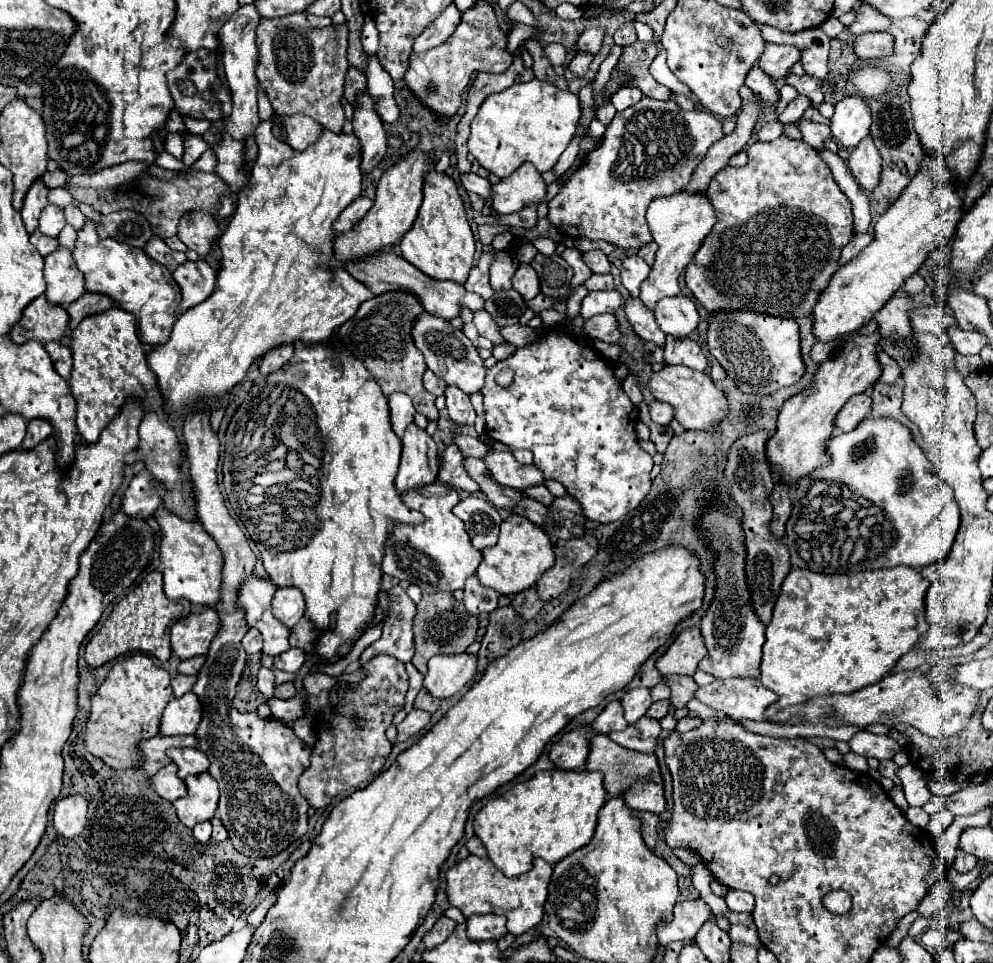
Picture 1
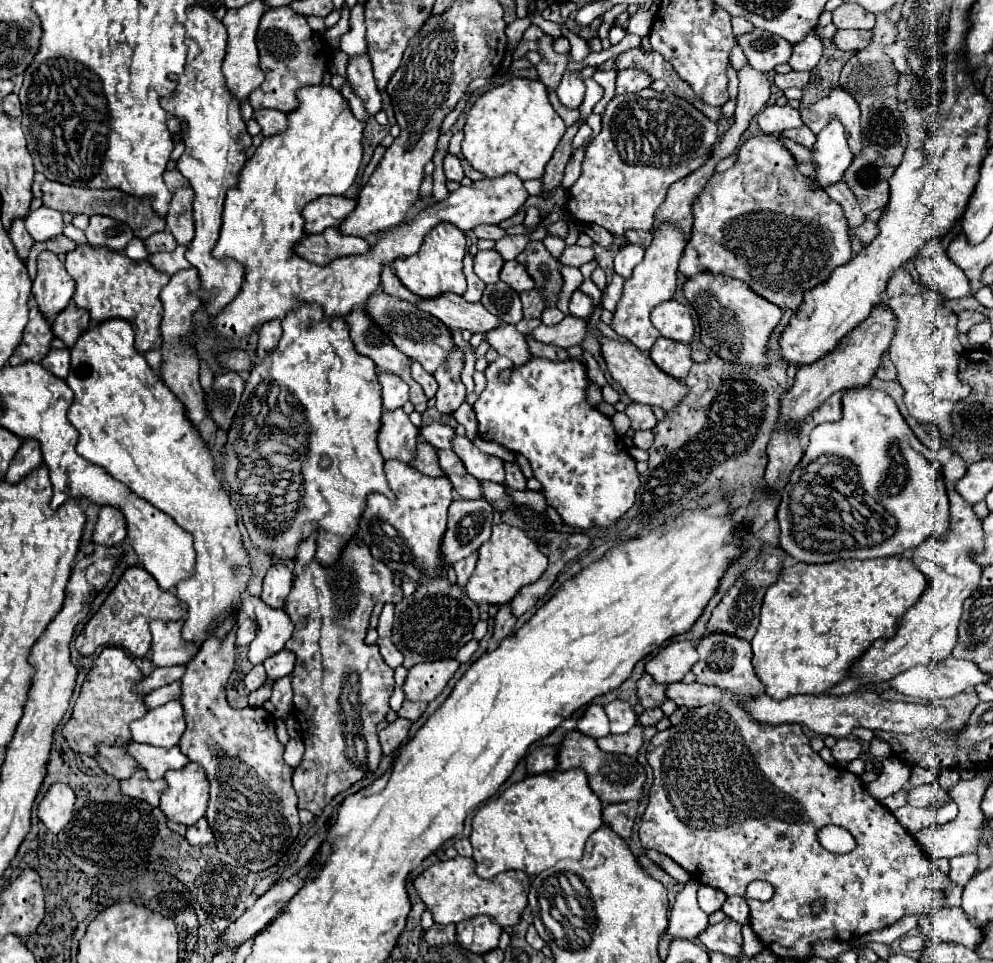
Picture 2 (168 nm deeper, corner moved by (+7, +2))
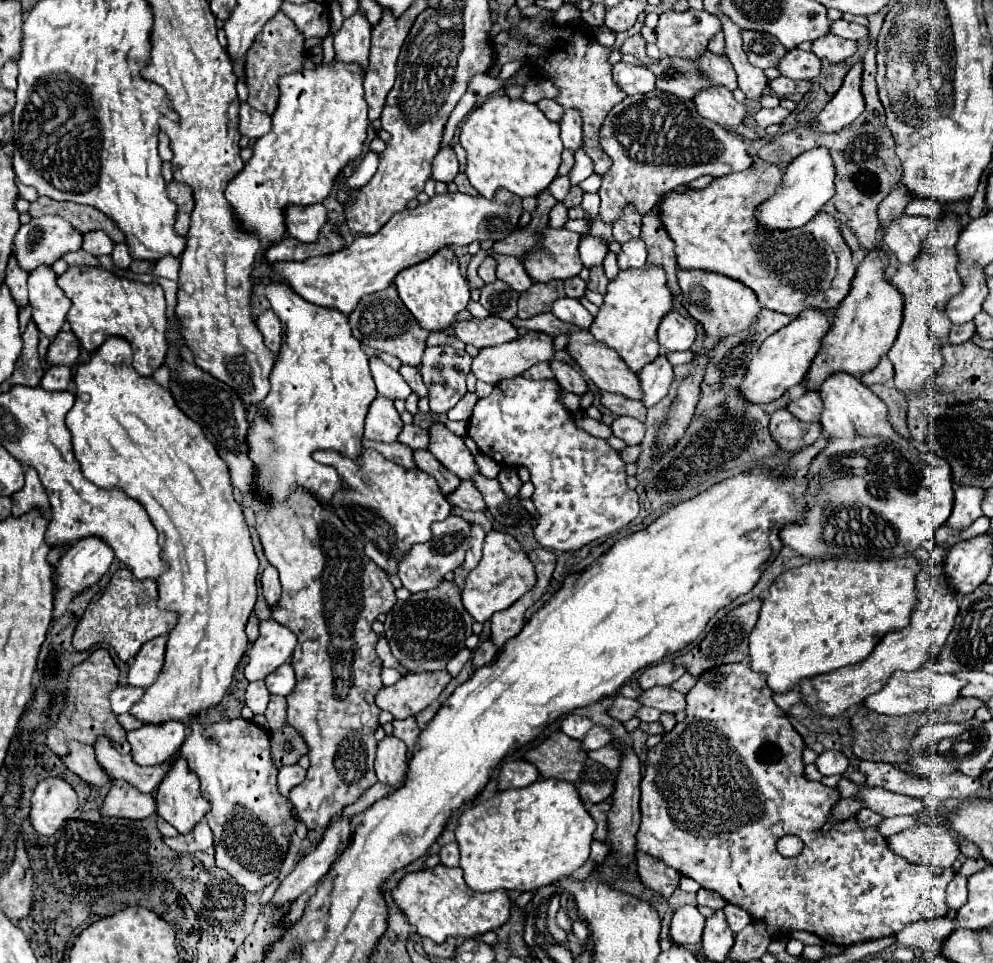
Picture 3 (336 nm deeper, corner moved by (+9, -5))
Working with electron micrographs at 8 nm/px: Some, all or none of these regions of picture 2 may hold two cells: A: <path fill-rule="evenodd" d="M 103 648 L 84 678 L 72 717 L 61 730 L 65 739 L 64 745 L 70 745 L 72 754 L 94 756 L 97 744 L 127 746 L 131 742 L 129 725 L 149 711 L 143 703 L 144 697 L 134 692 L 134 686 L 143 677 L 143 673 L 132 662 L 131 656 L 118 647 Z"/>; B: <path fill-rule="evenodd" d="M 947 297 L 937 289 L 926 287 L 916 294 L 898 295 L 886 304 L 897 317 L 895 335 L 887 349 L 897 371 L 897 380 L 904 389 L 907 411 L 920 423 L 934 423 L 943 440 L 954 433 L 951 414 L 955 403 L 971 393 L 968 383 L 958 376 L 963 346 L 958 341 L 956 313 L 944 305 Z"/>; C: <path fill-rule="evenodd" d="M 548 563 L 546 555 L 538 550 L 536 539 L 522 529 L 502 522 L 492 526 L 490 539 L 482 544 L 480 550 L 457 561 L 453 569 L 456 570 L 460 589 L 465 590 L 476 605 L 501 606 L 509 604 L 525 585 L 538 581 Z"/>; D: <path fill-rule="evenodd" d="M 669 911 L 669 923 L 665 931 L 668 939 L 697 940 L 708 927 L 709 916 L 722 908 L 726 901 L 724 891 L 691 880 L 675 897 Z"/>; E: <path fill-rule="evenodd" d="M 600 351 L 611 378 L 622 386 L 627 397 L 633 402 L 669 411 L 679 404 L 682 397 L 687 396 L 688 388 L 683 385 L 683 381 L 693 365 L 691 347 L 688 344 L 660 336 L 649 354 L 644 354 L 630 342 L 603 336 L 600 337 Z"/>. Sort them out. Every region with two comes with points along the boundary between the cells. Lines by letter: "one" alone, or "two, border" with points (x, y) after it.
A: one
B: one
C: two, border (479, 550), (475, 567), (465, 583), (465, 589)
D: two, border (699, 882), (696, 892), (697, 905), (708, 916)
E: two, border (649, 354), (649, 358), (661, 370), (682, 382)

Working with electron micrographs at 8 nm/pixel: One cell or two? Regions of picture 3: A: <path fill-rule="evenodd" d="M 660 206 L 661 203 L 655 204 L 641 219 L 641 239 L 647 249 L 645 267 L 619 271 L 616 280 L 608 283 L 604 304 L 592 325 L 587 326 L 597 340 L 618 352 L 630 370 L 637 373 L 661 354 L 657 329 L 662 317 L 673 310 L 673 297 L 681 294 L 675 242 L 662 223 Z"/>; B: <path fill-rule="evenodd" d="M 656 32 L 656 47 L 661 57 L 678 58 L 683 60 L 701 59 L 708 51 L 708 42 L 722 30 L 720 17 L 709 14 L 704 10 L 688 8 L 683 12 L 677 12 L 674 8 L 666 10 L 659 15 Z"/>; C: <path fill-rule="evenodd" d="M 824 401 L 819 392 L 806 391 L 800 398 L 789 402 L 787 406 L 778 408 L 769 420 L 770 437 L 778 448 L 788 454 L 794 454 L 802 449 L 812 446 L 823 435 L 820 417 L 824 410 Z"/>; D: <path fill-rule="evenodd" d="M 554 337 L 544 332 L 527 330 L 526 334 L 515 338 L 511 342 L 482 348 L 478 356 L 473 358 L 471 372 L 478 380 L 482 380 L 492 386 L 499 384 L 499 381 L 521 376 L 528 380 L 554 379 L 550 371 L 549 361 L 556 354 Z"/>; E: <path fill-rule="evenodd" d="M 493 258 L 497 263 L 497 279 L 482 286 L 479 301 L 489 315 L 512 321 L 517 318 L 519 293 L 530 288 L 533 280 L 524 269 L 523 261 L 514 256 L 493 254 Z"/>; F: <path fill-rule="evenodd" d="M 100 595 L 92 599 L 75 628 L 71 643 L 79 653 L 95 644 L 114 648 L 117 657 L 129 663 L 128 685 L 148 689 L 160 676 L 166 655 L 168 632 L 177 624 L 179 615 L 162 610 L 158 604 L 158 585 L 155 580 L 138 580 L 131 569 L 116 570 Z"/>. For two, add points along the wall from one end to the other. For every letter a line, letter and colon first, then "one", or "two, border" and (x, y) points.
A: two, border (645, 267), (654, 263), (659, 265), (664, 271), (666, 285), (674, 295)
B: one
C: two, border (787, 406), (787, 409), (803, 422), (818, 423)
D: two, border (548, 362), (539, 361), (533, 363), (521, 374)
E: two, border (496, 279), (500, 279), (519, 292)
F: two, border (167, 636), (157, 635), (149, 639), (128, 662)

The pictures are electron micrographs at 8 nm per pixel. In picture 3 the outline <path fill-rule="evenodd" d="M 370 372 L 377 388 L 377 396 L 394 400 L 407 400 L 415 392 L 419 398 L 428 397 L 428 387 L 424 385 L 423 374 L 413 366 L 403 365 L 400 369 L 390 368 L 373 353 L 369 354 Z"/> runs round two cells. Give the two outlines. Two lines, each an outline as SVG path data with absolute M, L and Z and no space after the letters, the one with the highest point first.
M373 353L369 354L370 372L377 388L377 396L394 400L407 400L412 394L412 389L406 380L400 375L399 369L390 368Z
M403 365L399 369L399 373L406 380L410 389L415 392L415 395L418 395L419 398L428 397L428 387L424 385L423 374L420 374L419 369Z

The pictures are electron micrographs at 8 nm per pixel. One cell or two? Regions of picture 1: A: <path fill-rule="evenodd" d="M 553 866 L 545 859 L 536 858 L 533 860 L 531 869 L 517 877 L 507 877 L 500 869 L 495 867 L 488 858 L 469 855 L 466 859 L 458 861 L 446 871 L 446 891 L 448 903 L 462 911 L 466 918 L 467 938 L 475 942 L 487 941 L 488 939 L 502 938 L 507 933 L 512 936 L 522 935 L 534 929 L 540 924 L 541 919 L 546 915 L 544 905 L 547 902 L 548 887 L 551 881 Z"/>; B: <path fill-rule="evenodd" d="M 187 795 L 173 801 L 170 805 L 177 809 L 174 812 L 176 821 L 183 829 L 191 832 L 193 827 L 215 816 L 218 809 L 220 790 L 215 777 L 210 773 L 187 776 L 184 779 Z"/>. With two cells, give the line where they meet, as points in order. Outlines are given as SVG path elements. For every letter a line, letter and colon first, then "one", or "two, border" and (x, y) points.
A: two, border (466, 918), (475, 913), (501, 914), (506, 919), (505, 928), (508, 932)
B: one

